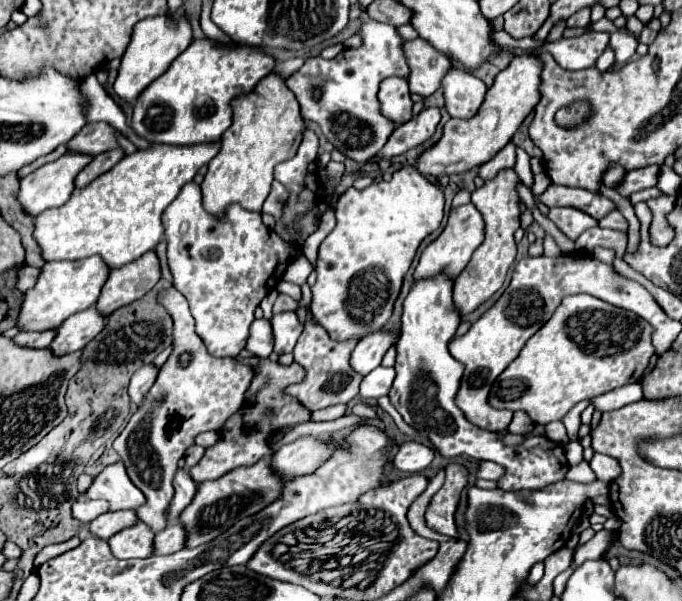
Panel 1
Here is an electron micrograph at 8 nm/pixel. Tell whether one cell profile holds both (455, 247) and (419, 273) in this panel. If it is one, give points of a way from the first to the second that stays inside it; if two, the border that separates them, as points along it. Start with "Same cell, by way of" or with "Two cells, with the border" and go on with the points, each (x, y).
Same cell, by way of (438, 260)

